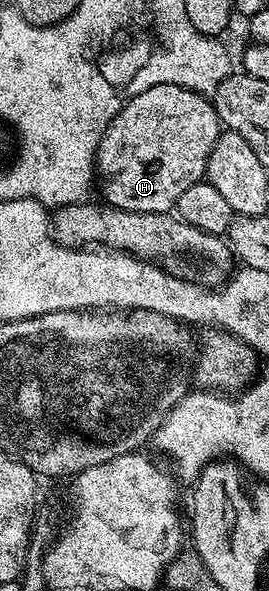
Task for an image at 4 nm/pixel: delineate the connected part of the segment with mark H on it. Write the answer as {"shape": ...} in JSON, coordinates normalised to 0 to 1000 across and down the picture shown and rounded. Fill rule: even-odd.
{"shape":[[[576,142],[576,149],[517,156],[405,205],[390,228],[361,244],[353,294],[368,303],[368,321],[375,315],[390,327],[387,340],[439,355],[632,360],[654,350],[665,332],[680,332],[710,311],[762,301],[777,266],[825,223],[822,200],[766,161],[732,159],[665,142]]]}

